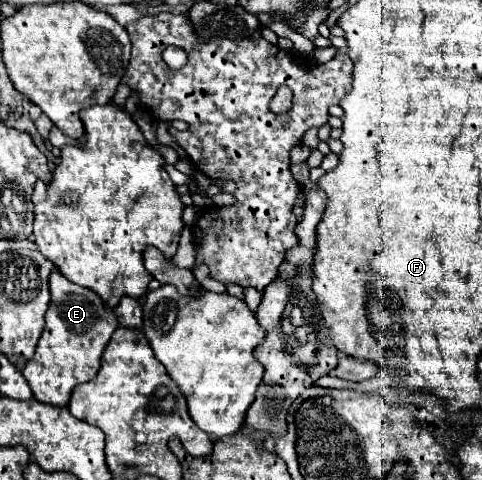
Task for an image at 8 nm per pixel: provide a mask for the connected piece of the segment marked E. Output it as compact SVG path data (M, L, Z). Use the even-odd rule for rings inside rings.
M55 270L49 278L49 290L51 308L45 314L47 326L37 344L33 360L27 362L27 366L23 368L23 376L35 400L51 406L67 406L71 390L77 384L89 382L97 376L101 354L109 344L113 332L117 330L117 320L115 312L103 306L95 292L63 280L63 276L59 276L59 272Z

